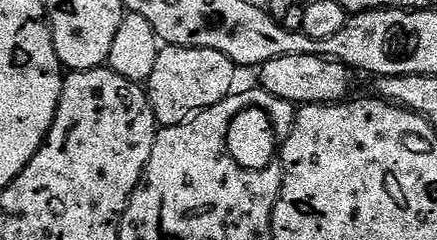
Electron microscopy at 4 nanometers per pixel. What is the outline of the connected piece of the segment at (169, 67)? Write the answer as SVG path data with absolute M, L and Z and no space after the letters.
M164 44L157 55L153 75L149 75L145 83L156 122L163 127L179 125L199 110L221 103L236 88L235 72L235 62L216 49L190 49L184 45Z

